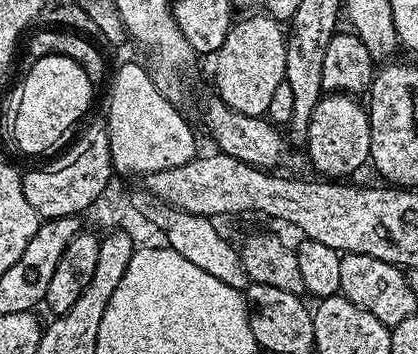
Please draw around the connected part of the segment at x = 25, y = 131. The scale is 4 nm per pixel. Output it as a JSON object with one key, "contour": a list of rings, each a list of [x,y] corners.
{"contour":[[[47,56],[31,61],[27,65],[28,73],[20,84],[20,90],[16,96],[20,102],[20,121],[18,121],[18,138],[20,144],[26,146],[23,155],[30,158],[40,152],[40,148],[52,148],[56,140],[64,136],[84,115],[92,104],[92,92],[94,86],[74,62],[74,58],[65,56]]]}

